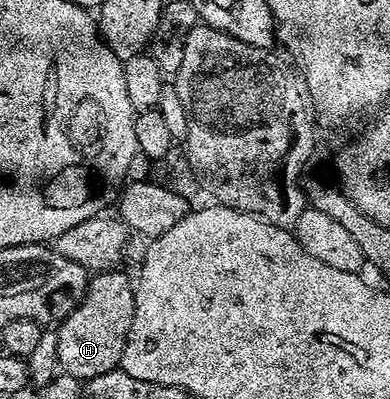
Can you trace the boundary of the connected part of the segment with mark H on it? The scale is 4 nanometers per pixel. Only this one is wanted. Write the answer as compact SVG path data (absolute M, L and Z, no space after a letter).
M100 271L89 280L84 298L70 311L70 315L59 322L57 335L57 359L63 372L77 377L81 383L89 381L94 375L106 375L106 371L117 368L124 354L126 339L134 319L136 291L133 282L121 271Z

